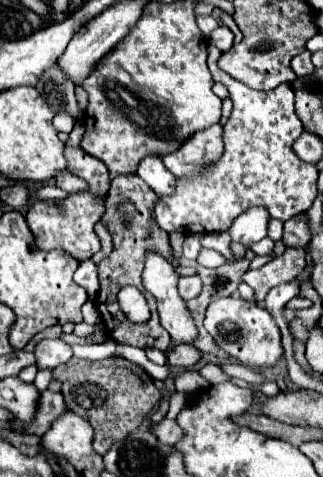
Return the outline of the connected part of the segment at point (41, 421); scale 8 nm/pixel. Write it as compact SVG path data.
M43 391L41 399L39 399L37 415L35 415L33 423L25 423L25 433L43 437L43 433L51 427L53 419L59 419L63 413L65 413L63 395L51 393L51 391Z

